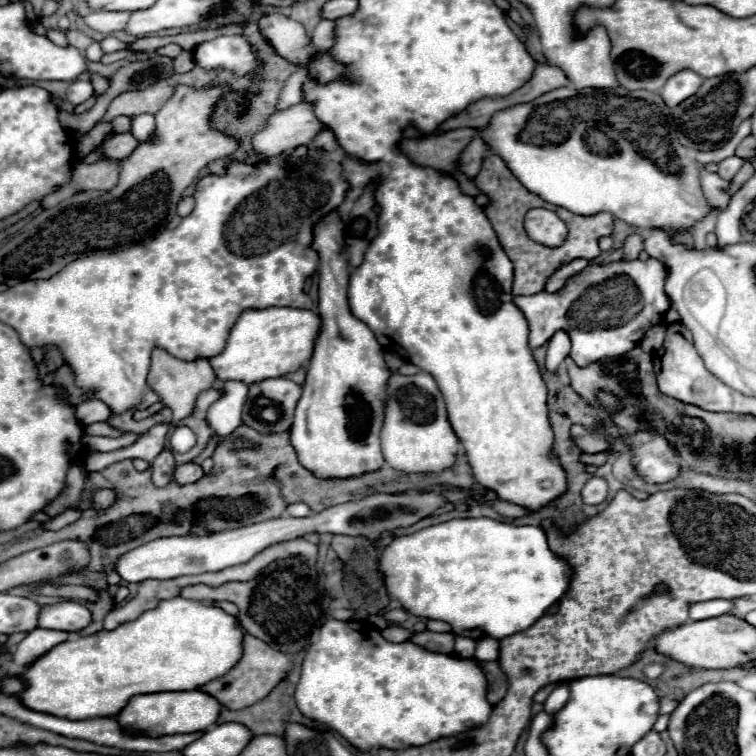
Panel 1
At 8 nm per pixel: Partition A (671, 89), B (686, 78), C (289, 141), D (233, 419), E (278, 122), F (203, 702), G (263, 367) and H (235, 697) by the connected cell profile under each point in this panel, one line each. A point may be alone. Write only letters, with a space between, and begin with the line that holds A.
A B
C E
D
F
G
H

